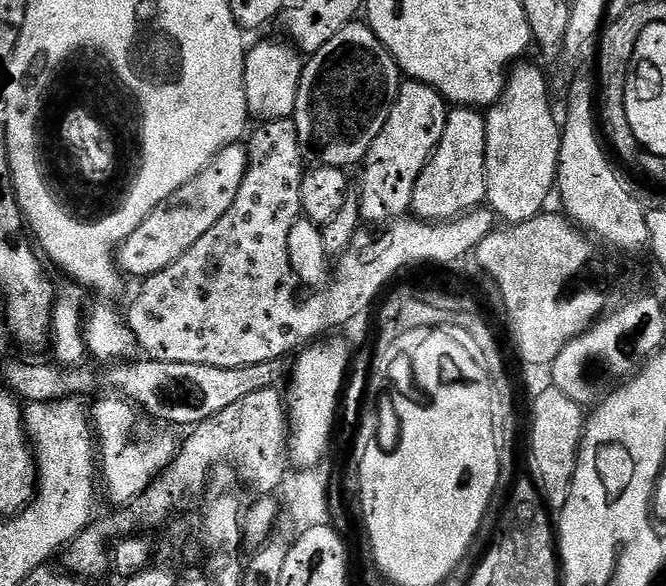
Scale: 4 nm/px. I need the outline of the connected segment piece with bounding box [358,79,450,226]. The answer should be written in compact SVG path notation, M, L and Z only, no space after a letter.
M414 79L401 83L386 126L382 134L374 138L362 161L364 173L360 176L358 195L360 219L365 225L387 225L401 219L411 209L414 186L446 130L449 111L444 97L430 86Z

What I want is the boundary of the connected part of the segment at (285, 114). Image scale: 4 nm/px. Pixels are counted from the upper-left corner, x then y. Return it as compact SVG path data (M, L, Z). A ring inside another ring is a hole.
M264 40L253 48L251 45L244 57L246 106L249 117L256 122L287 120L296 111L298 86L306 60L295 44L280 40Z

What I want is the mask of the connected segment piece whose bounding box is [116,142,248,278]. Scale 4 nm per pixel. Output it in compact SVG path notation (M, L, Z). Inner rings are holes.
M243 143L228 144L205 166L189 184L179 188L170 198L166 198L150 215L120 243L116 250L117 265L125 277L153 276L166 266L178 262L198 238L202 238L212 229L218 218L234 206L238 190L242 187L242 178L246 178L248 169L248 149Z

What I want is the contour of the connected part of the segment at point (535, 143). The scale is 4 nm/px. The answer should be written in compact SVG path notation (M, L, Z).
M517 63L509 71L504 93L486 112L486 204L508 226L526 222L545 211L544 203L557 187L556 171L560 165L562 128L558 123L558 116L552 113L552 100L548 97L548 80L538 65L524 63Z

